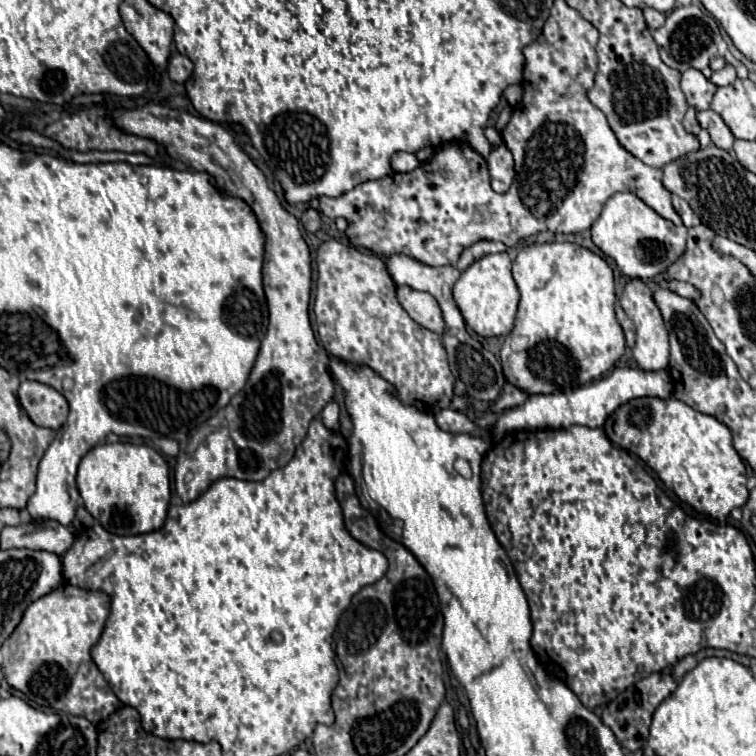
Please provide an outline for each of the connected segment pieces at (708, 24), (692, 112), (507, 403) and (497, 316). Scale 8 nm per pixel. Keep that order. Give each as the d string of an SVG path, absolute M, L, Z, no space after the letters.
M686 5L686 7L676 7L666 15L666 23L658 27L652 37L660 47L660 57L662 61L678 71L686 71L690 67L694 69L704 69L708 67L710 59L716 57L716 43L714 39L720 35L720 27L714 21L712 15L702 11L696 5Z
M688 107L682 125L684 125L686 131L690 131L690 133L698 133L698 131L700 131L700 125L698 125L698 119L696 119L696 109L694 109L694 107Z
M506 383L500 399L494 403L494 411L504 411L504 409L510 409L510 407L518 407L518 405L522 405L526 399L528 399L528 395L522 393L522 389L512 387L510 383Z
M494 253L482 257L474 265L470 265L454 285L454 301L466 325L482 337L508 335L512 331L518 299L520 295L512 277L512 259L508 253Z

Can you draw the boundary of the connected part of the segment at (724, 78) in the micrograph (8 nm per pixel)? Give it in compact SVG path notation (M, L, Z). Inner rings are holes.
M724 67L720 71L714 71L712 77L710 77L710 81L716 83L718 87L720 85L730 85L734 79L736 79L736 69L734 67Z

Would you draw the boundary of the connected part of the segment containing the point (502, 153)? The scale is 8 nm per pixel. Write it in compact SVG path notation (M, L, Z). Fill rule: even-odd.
M504 143L490 151L488 169L492 175L492 189L498 193L506 193L514 179L514 159Z

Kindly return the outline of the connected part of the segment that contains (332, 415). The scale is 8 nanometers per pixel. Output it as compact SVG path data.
M330 401L326 405L326 409L322 409L322 421L332 431L338 431L338 411L340 411L340 407L336 401Z

